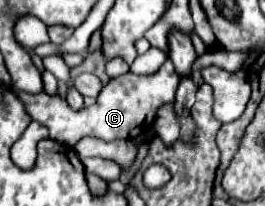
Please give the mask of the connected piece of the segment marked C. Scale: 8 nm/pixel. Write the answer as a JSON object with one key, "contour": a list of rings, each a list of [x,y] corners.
{"contour":[[[167,61],[155,75],[133,75],[125,73],[117,79],[111,79],[103,91],[99,93],[95,105],[83,107],[79,111],[73,111],[65,99],[57,95],[29,95],[29,93],[17,93],[19,99],[25,103],[27,113],[43,123],[49,129],[49,137],[75,147],[77,141],[83,137],[97,137],[103,141],[115,141],[115,139],[135,139],[137,135],[143,135],[153,125],[155,113],[161,105],[171,103],[175,99],[175,91],[179,87],[179,75],[175,73],[175,67],[171,61]]]}

